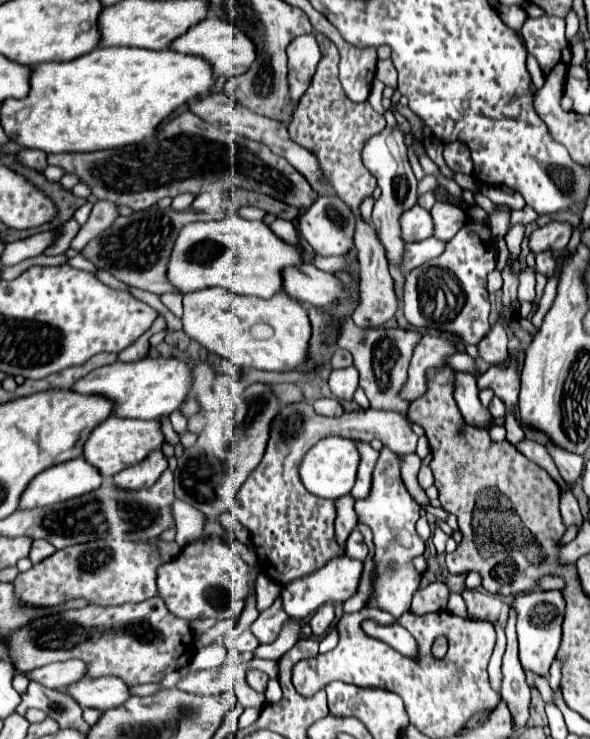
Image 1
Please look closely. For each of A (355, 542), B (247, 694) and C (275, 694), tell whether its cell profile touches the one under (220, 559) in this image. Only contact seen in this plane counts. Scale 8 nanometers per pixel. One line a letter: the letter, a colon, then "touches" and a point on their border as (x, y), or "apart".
A: apart
B: apart
C: apart

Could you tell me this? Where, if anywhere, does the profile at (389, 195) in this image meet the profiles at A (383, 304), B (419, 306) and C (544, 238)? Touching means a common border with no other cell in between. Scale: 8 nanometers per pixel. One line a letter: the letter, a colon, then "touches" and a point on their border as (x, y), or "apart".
A: touches (386, 258)
B: touches (403, 286)
C: apart

